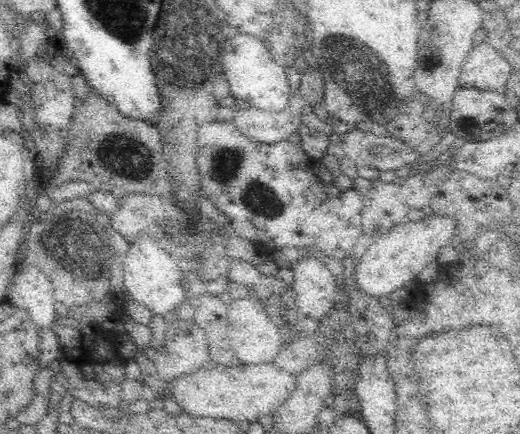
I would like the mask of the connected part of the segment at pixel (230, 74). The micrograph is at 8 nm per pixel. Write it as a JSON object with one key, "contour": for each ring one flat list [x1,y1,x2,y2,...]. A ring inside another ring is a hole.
{"contour":[[236,31,227,33,222,53,223,73,221,80,229,84,230,93,243,103,268,112,282,111,290,99,290,85,285,68,278,65,268,53,268,49,249,34]]}

